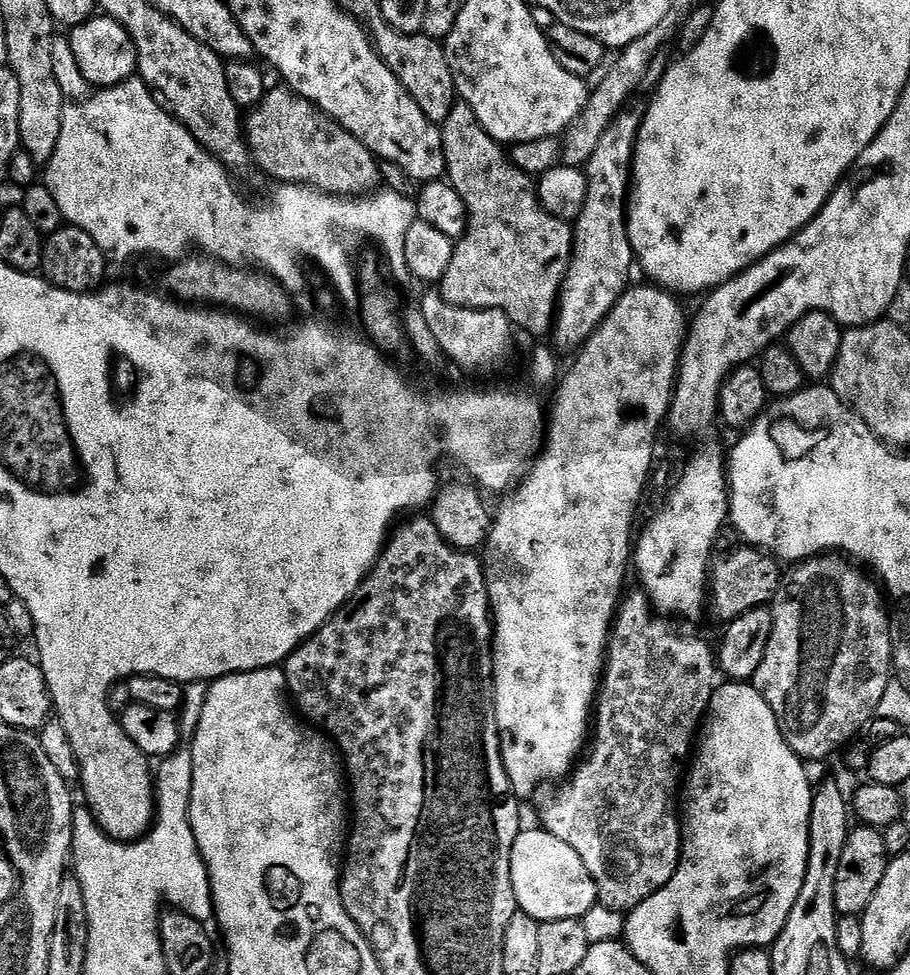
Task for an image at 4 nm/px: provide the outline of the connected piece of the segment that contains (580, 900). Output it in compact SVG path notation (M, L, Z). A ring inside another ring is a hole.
M533 826L529 832L528 829L521 830L518 834L510 858L510 874L512 875L517 909L530 914L530 918L541 922L545 920L580 920L598 903L596 883L594 878L590 878L590 870L586 870L582 858L578 858L578 853L566 842L554 838L554 834L536 826Z

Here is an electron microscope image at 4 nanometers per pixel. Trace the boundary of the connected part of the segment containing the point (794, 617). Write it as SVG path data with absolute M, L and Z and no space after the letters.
M821 554L813 556L811 560L802 560L791 565L792 568L783 573L776 596L771 602L772 610L772 633L770 642L766 646L766 654L762 658L762 666L758 666L754 677L754 686L766 698L770 710L778 718L780 732L786 738L788 745L796 751L801 760L810 759L825 760L835 748L843 749L849 742L855 741L860 736L859 732L874 720L874 713L878 702L882 700L882 693L886 690L888 681L893 675L892 666L892 641L894 639L894 628L888 624L888 608L884 605L885 593L881 585L863 567L857 566L851 559L840 554Z

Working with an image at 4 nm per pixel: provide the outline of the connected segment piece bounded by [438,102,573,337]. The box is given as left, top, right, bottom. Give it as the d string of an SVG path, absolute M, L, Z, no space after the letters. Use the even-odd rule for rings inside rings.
M458 102L454 105L450 110L450 114L446 114L446 122L439 125L439 130L440 137L442 138L442 150L444 151L446 179L448 183L454 186L454 190L458 190L462 202L466 202L466 210L468 211L468 228L465 230L463 236L455 241L454 258L450 258L450 267L446 270L444 277L438 281L438 290L442 294L442 298L446 298L446 302L450 302L454 306L462 306L463 308L493 308L494 310L502 310L502 314L506 314L508 321L519 331L521 328L522 331L529 332L532 336L547 337L554 327L556 299L560 296L560 287L562 286L564 275L568 269L568 263L572 257L573 225L569 221L559 220L557 216L552 216L547 212L536 193L536 180L515 165L511 155L506 151L505 145L499 144L497 140L490 138L490 134L486 134L486 130L482 130L478 118L474 118L474 110L470 110L468 104Z

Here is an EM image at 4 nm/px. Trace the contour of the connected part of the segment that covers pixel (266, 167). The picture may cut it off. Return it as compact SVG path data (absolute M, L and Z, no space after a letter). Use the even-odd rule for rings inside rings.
M287 86L279 87L280 88L269 87L267 91L265 91L264 97L253 105L247 113L246 119L243 121L244 139L248 142L248 150L254 164L257 164L266 175L273 176L273 181L282 184L308 184L312 188L318 189L319 192L329 192L332 196L358 197L373 191L373 189L379 185L376 183L380 180L381 165L378 163L377 157L373 156L366 146L362 146L362 142L358 142L358 138L354 138L354 134L350 134L338 122L334 122L334 118L330 118L326 115L321 108L314 106L309 100L302 98L298 93L292 91L291 88Z

